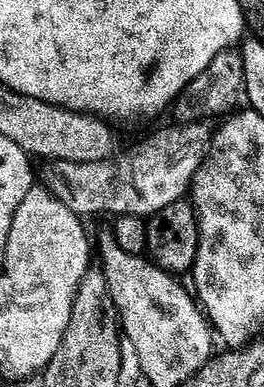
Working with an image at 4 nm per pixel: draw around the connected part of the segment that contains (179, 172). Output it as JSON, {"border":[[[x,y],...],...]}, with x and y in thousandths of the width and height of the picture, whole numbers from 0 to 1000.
{"border":[[[659,318],[648,333],[614,333],[602,344],[583,346],[561,364],[545,367],[511,395],[492,395],[481,406],[462,406],[447,419],[428,426],[436,416],[398,413],[379,419],[333,419],[333,421],[258,421],[254,416],[208,416],[170,429],[174,439],[155,439],[152,468],[186,499],[212,504],[212,514],[227,514],[227,525],[242,525],[242,535],[258,535],[258,545],[292,550],[299,561],[314,566],[337,566],[356,561],[367,550],[420,550],[420,563],[443,566],[455,561],[530,561],[542,566],[564,566],[591,550],[617,550],[640,530],[670,530],[693,517],[689,506],[723,496],[735,475],[735,455],[758,442],[765,419],[780,413],[784,393],[795,382],[803,362],[803,333],[792,333],[792,320],[780,318]]]}

